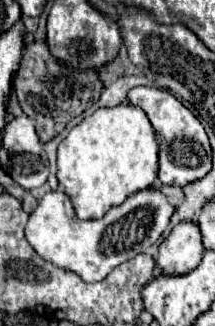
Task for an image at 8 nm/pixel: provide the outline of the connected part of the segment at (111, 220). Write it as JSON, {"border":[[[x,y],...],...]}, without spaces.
{"border":[[[141,190],[99,220],[79,220],[65,192],[47,192],[25,226],[25,238],[47,262],[79,274],[85,282],[103,280],[121,262],[147,252],[169,224],[173,206],[161,192]]]}

